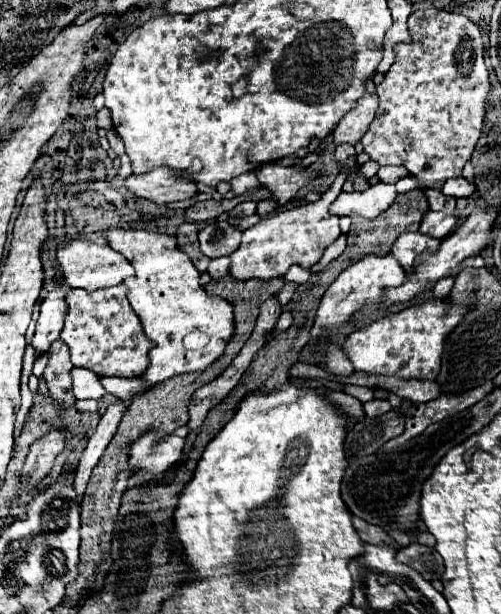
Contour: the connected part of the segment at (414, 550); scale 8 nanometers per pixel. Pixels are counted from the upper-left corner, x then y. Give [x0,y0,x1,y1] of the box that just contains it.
[396,543,444,583]

